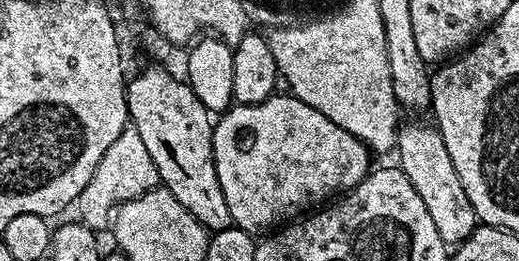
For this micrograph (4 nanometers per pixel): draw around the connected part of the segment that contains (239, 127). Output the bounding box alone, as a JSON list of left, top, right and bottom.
[213,95,373,236]

